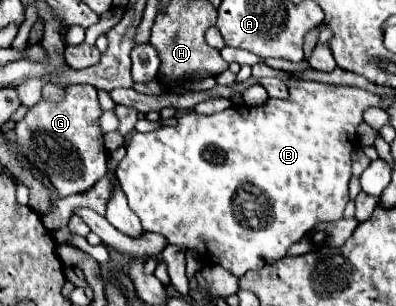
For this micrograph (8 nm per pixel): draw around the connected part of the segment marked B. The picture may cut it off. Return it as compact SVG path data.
M303 81L301 85L293 85L293 87L291 87L291 95L289 95L287 99L267 99L267 103L257 105L257 107L239 105L237 109L235 109L235 107L229 107L229 109L225 109L225 111L221 111L221 113L215 113L215 115L197 115L195 111L187 111L187 113L183 113L183 115L177 119L177 125L175 125L175 127L161 127L161 129L155 129L155 131L149 131L149 133L135 133L135 135L129 139L127 155L123 157L123 161L121 161L119 167L117 167L117 181L119 181L121 189L123 189L123 193L127 195L127 201L129 201L131 211L141 219L141 225L143 225L145 231L161 233L161 235L165 235L167 241L173 243L173 245L185 245L187 249L199 249L201 257L205 257L209 263L217 263L217 265L225 267L229 273L233 273L235 277L243 277L243 275L245 275L247 271L251 271L251 269L261 269L261 267L265 267L265 265L269 265L269 263L273 263L273 261L277 261L277 259L283 259L285 253L287 253L287 249L289 249L293 243L297 243L297 241L305 235L305 231L309 231L313 225L317 225L317 223L321 223L321 221L337 221L337 219L343 217L343 209L345 209L345 205L349 203L349 189L347 189L347 185L349 185L349 179L351 179L351 151L353 151L353 143L355 143L355 131L357 131L357 125L363 121L363 111L365 111L367 107L377 107L377 101L379 101L377 95L373 95L373 93L369 93L369 91L363 91L363 89L357 89L357 87L333 87L333 85Z

